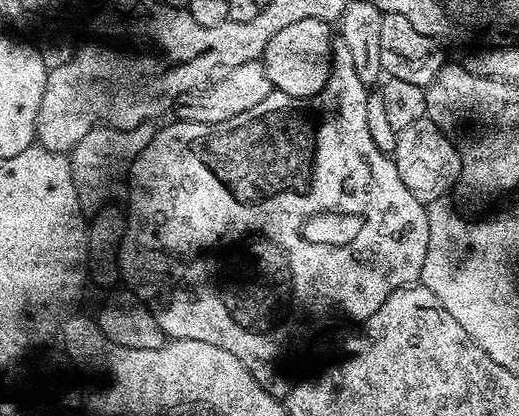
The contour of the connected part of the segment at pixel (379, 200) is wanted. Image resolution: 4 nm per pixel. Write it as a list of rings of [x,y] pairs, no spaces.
[[[337,37],[333,40],[333,60],[331,61],[331,73],[327,77],[327,85],[323,85],[323,89],[317,95],[312,95],[310,99],[296,99],[287,93],[275,89],[270,95],[263,97],[263,101],[259,101],[259,105],[253,106],[252,109],[247,109],[247,113],[239,113],[239,117],[231,117],[222,123],[187,123],[176,121],[177,123],[169,123],[166,127],[158,126],[153,132],[151,141],[139,153],[139,157],[129,169],[127,176],[129,215],[127,213],[125,233],[122,237],[119,252],[120,278],[123,280],[123,283],[125,281],[126,285],[129,286],[126,288],[140,299],[142,305],[153,314],[155,321],[159,321],[159,329],[170,340],[207,341],[207,345],[219,345],[219,349],[227,349],[227,353],[232,353],[234,357],[239,357],[239,361],[243,361],[243,365],[247,365],[251,377],[255,377],[255,381],[259,381],[259,385],[263,385],[263,389],[267,389],[267,393],[278,397],[288,396],[289,392],[293,390],[295,374],[293,375],[291,368],[285,367],[289,363],[289,358],[292,355],[299,354],[301,346],[324,323],[329,323],[332,319],[354,319],[353,321],[360,321],[371,317],[371,313],[375,313],[383,305],[383,301],[387,301],[387,297],[391,297],[391,293],[395,293],[395,289],[411,287],[421,278],[423,260],[426,259],[427,249],[429,248],[427,207],[426,204],[419,201],[419,197],[415,197],[415,193],[411,193],[411,189],[407,189],[407,185],[403,185],[402,179],[399,178],[399,169],[395,165],[395,161],[386,152],[381,151],[375,145],[375,141],[371,141],[371,133],[367,127],[367,97],[369,93],[370,88],[365,87],[363,81],[359,81],[352,53],[347,50],[345,42],[340,37]]]

